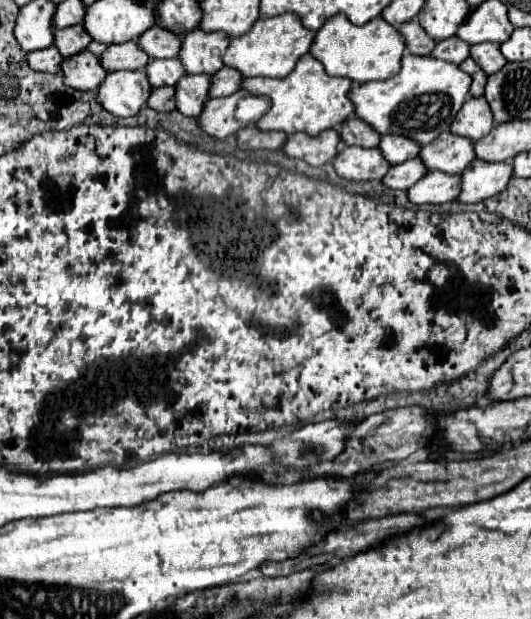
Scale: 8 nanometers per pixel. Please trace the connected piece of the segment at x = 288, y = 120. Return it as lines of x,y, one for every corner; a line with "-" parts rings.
302,55
294,67
294,71
282,79
270,77
250,77
240,85
244,91
252,95
262,95
270,99
270,111
258,119
256,129
260,131
284,131
284,133
306,133
310,137
340,125
352,111
352,103
346,97
350,89
350,79
334,79
322,71
322,65
314,61
312,55

